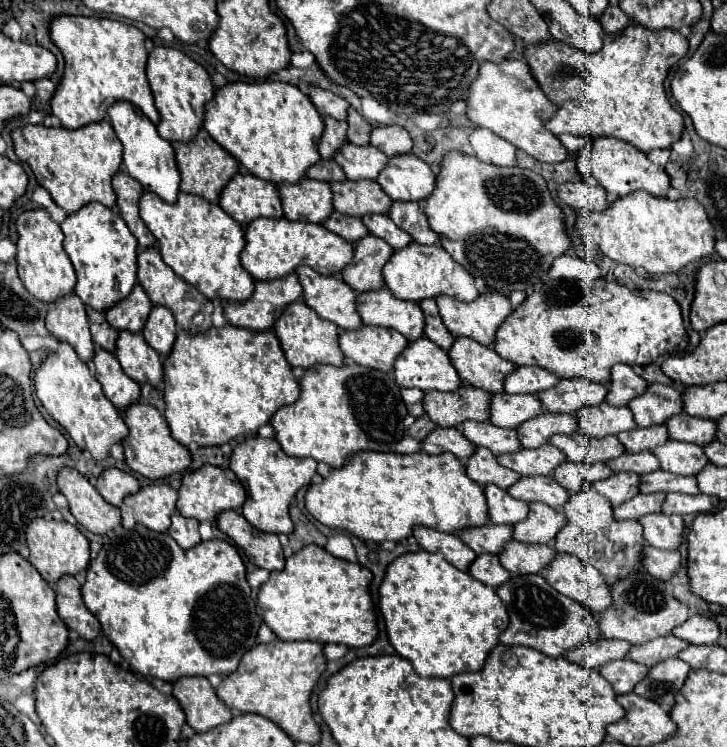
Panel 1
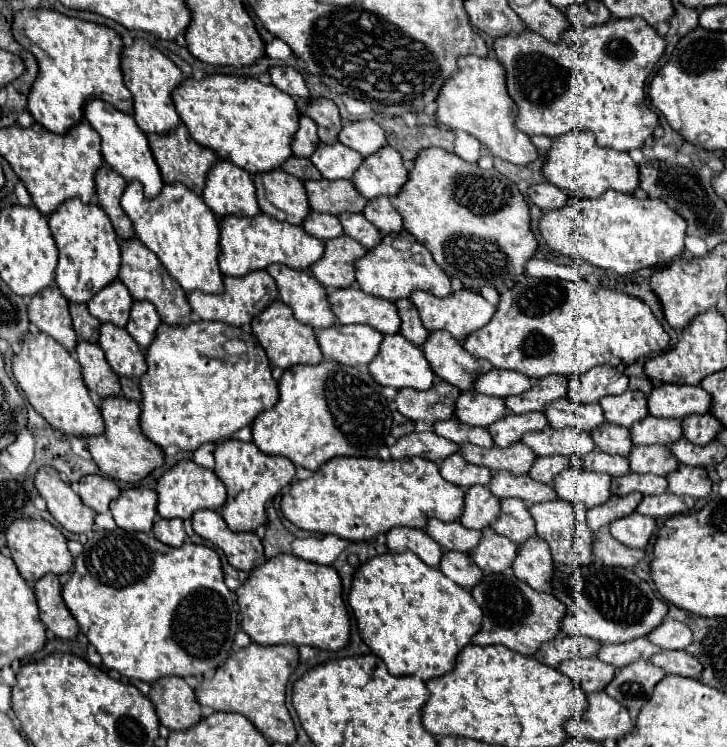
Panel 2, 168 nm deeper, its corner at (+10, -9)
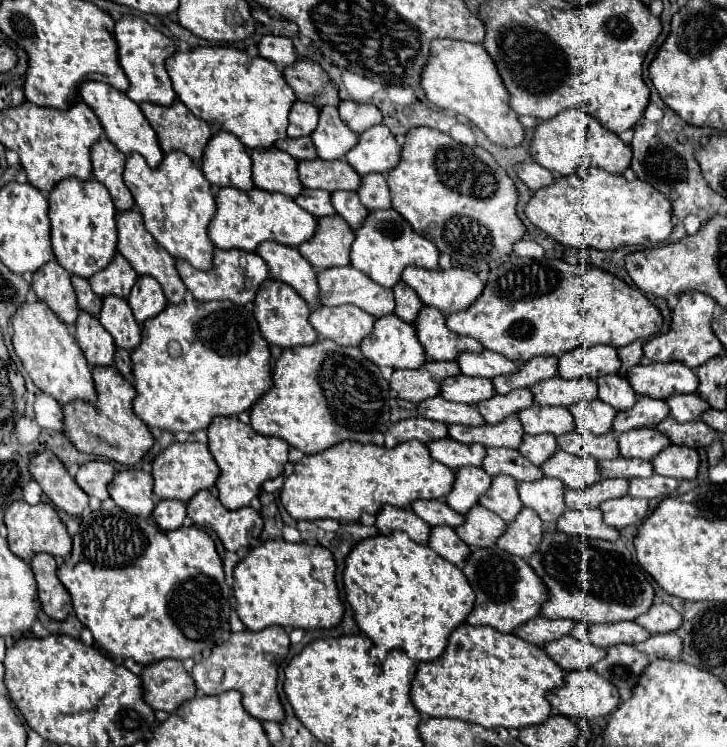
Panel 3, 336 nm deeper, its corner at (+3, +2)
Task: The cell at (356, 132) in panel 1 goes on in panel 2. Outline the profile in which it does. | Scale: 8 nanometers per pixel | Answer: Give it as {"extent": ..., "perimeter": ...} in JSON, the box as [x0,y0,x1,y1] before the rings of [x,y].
{"extent":[304,97,342,143],"perimeter":[[[310,97],[304,107],[304,115],[312,117],[318,125],[318,137],[322,143],[338,141],[338,131],[342,129],[342,117],[332,99],[326,97]]]}

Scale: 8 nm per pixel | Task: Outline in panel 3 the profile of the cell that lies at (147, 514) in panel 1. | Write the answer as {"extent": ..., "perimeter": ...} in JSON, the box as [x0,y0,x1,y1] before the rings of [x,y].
{"extent":[109,470,155,516],"perimeter":[[[143,470],[117,472],[109,484],[109,494],[119,508],[135,516],[151,516],[155,510],[153,476]]]}

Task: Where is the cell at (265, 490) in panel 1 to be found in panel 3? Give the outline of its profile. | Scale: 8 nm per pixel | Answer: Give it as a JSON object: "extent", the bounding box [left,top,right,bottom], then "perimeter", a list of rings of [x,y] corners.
{"extent":[207,418,289,508],"perimeter":[[[215,418],[207,428],[209,436],[209,450],[215,462],[221,468],[221,476],[217,480],[219,500],[225,508],[245,508],[251,506],[253,498],[259,498],[263,490],[263,482],[281,476],[287,466],[289,444],[281,438],[267,438],[257,434],[251,426],[243,424],[239,418]]]}

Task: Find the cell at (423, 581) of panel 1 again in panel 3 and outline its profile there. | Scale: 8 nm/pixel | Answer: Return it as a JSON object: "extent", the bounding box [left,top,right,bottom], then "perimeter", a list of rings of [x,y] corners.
{"extent":[345,532,475,662],"perimeter":[[[405,532],[361,540],[345,564],[345,594],[361,632],[377,646],[403,650],[415,662],[437,660],[445,652],[451,632],[473,612],[475,592],[463,572],[429,546],[413,542]]]}

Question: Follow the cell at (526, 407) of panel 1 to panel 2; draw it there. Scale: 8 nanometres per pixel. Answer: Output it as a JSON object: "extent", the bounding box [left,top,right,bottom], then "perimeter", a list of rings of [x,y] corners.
{"extent":[454,391,508,427],"perimeter":[[[462,391],[454,403],[454,417],[466,425],[488,427],[508,415],[504,399],[488,397],[474,391]]]}

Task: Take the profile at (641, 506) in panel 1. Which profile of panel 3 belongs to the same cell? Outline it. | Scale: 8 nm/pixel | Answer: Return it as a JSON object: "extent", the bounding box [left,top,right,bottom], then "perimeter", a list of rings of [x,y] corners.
{"extent":[565,478,629,510],"perimeter":[[[603,478],[595,482],[591,488],[567,490],[565,504],[567,508],[573,508],[573,510],[589,510],[589,508],[599,508],[607,500],[623,498],[627,496],[627,492],[629,492],[629,480]]]}

